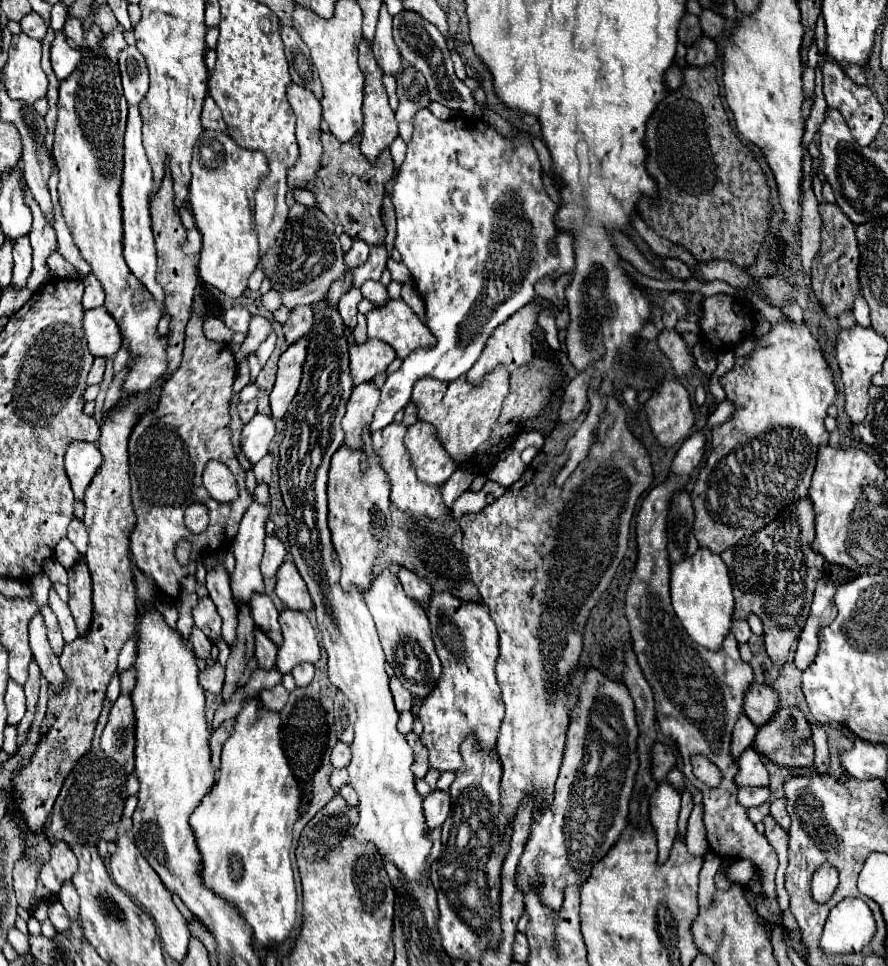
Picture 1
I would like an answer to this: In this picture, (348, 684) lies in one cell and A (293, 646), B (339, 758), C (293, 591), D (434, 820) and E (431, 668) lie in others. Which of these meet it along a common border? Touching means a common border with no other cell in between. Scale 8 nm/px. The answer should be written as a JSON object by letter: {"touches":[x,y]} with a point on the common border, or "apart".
{"A":{"touches":[317,632]},"B":{"touches":[351,756]},"C":{"touches":[304,581]},"D":{"touches":[424,815]},"E":{"touches":[375,627]}}

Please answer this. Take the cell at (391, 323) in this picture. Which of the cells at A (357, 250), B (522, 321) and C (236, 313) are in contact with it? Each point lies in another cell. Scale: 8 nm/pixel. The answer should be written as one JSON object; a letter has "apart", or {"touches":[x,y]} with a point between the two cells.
{"A":"apart","B":"apart","C":"apart"}

